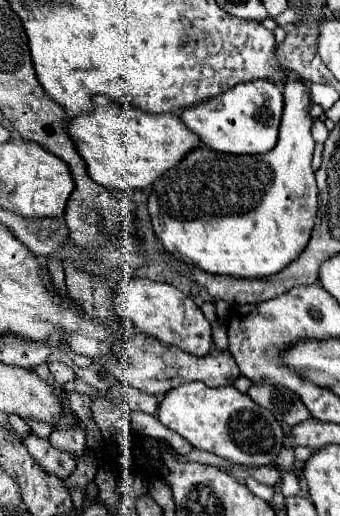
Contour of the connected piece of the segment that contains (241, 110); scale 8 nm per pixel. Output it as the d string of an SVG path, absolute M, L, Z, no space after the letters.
M250 80L236 84L234 88L200 102L198 106L184 108L180 120L212 150L226 154L264 154L276 146L282 108L282 90L274 82Z

